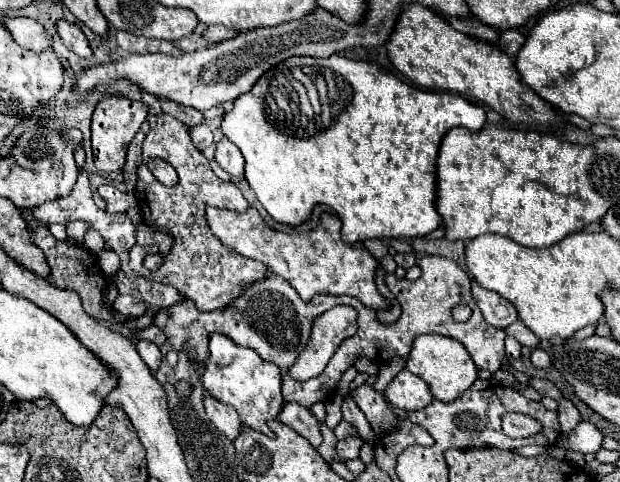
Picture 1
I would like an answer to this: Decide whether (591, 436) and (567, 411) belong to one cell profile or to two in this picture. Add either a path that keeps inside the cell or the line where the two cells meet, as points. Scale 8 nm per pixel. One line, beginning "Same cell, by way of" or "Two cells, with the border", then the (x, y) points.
Two cells, with the border (562, 438), (568, 436), (568, 434), (571, 431), (573, 431), (573, 429), (577, 427), (577, 425), (582, 420)

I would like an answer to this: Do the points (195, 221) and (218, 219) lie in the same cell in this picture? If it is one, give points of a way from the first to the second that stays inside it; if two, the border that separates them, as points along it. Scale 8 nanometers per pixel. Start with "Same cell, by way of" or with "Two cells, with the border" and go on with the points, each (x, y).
Two cells, with the border (250, 206), (245, 213), (220, 209), (219, 207), (208, 206), (205, 209), (206, 220), (211, 231), (221, 240), (223, 245), (240, 253)

